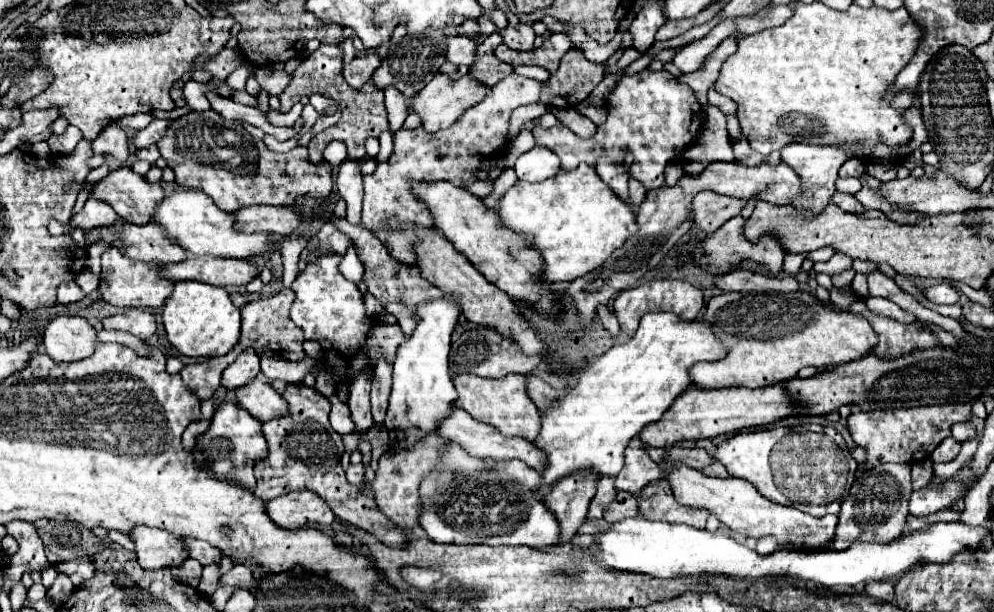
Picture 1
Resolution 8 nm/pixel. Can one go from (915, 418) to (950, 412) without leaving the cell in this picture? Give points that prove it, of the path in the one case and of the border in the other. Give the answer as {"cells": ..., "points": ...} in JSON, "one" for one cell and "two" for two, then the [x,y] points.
{"cells":"one","points":[[932,413]]}

